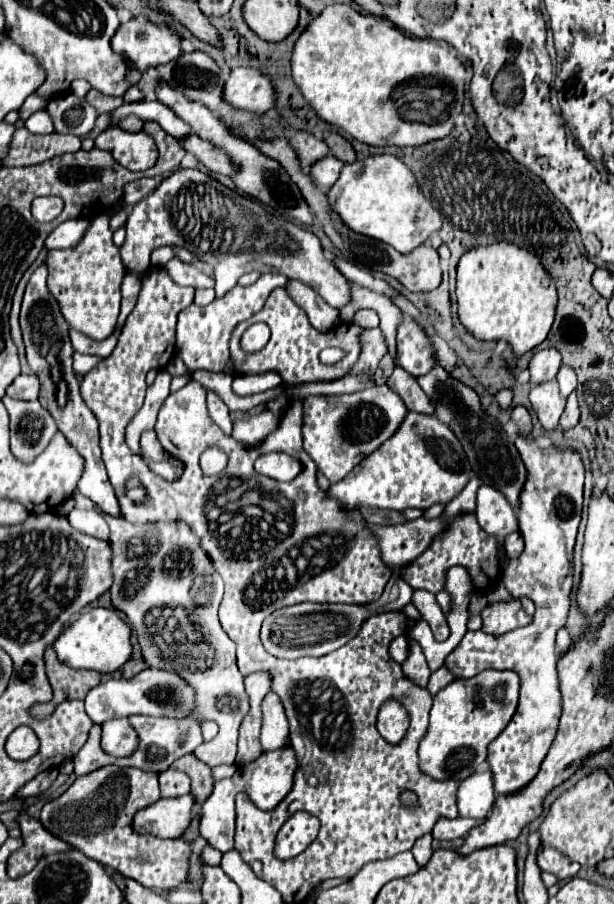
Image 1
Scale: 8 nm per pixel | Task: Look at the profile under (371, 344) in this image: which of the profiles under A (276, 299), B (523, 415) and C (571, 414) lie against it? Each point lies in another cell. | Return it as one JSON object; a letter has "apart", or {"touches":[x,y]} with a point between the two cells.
{"A":{"touches":[360,351]},"B":"apart","C":"apart"}

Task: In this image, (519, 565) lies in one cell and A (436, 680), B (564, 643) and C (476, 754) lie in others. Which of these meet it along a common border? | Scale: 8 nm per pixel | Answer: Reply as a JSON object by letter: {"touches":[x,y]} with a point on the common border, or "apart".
{"A":{"touches":[450,671]},"B":{"touches":[555,641]},"C":{"touches":[517,702]}}

